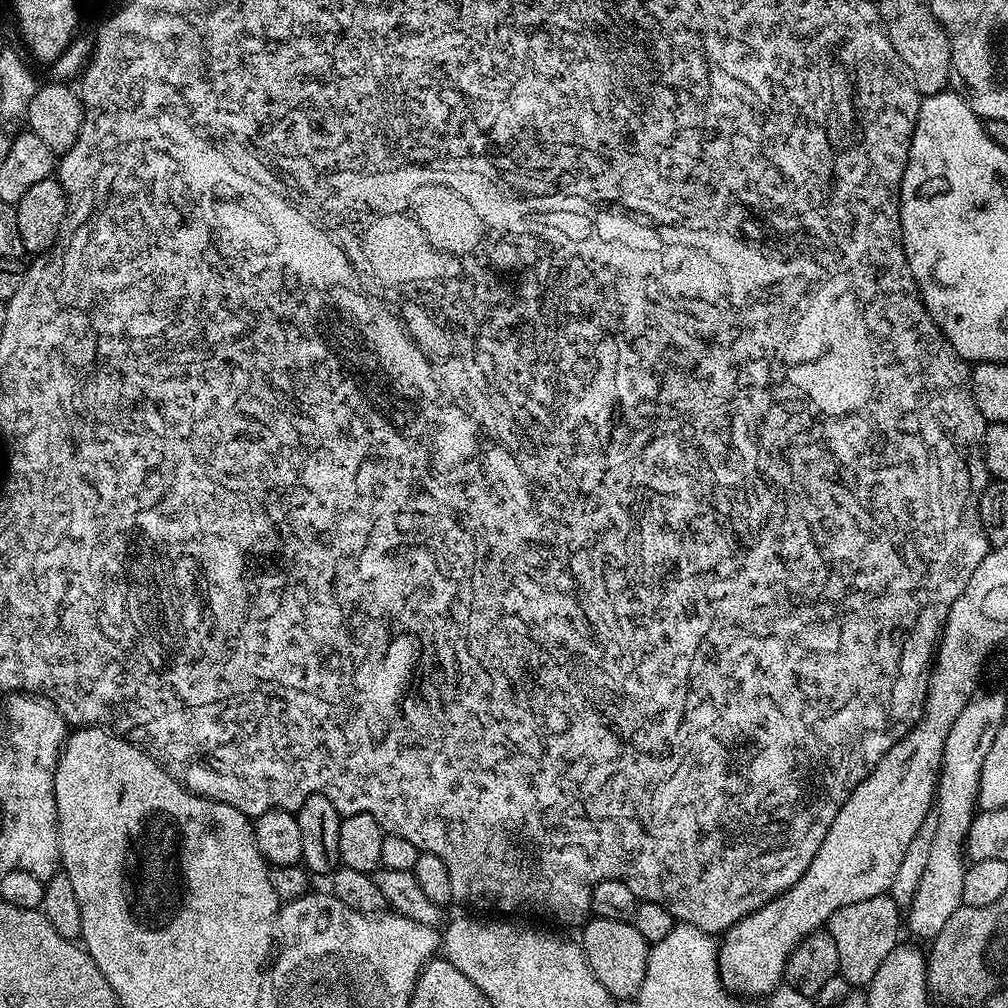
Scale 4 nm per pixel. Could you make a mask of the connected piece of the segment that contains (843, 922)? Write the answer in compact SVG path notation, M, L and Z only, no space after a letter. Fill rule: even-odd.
M891 895L862 898L862 902L850 902L829 917L826 930L838 946L839 975L848 979L849 985L867 986L872 983L878 966L898 946L896 935L902 932L902 910L892 901Z

